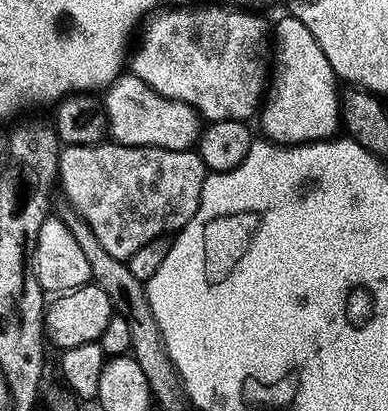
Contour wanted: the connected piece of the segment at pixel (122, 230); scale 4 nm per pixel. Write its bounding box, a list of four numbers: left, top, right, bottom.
[58,141,207,260]

